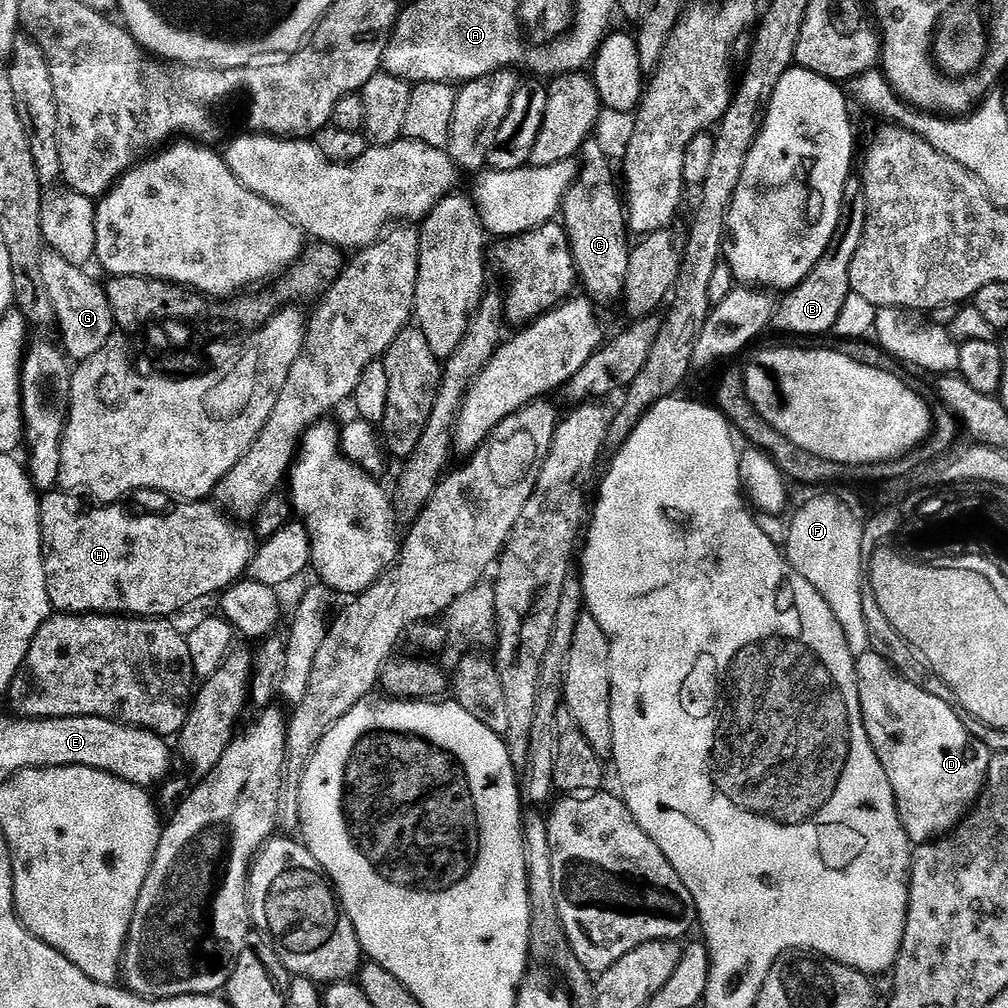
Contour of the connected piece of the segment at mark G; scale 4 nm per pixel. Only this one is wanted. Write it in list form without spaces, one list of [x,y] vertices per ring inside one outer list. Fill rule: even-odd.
[[[45,251],[41,257],[40,269],[44,278],[43,291],[52,299],[60,332],[64,335],[63,351],[69,361],[79,362],[98,354],[114,334],[114,321],[108,296],[101,281],[91,280],[83,268],[71,265],[58,253]]]

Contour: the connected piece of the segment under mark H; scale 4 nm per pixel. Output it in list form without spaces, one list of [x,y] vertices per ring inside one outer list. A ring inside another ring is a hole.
[[[48,490],[40,496],[46,590],[53,609],[60,614],[172,618],[175,612],[235,584],[256,556],[258,540],[253,529],[243,528],[243,523],[208,504],[212,502],[184,502],[169,516],[131,516],[120,508],[124,506],[87,508],[78,497],[63,490]]]

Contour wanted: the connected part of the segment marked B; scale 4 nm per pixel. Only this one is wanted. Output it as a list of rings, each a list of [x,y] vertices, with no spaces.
[[[853,174],[846,178],[842,210],[838,214],[838,226],[834,230],[834,238],[830,238],[830,246],[824,257],[814,266],[814,270],[805,280],[791,289],[784,302],[775,309],[774,328],[780,332],[789,332],[792,336],[824,336],[831,333],[838,322],[838,313],[846,303],[850,286],[850,262],[854,262],[854,254],[858,254],[858,246],[862,242],[862,234],[866,230],[866,214],[868,203],[864,193],[864,181]]]

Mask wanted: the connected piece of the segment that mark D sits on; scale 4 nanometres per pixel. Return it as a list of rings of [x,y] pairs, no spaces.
[[[869,650],[856,657],[856,681],[862,722],[882,770],[890,778],[902,826],[913,845],[931,844],[955,830],[975,808],[994,754],[966,734],[953,705],[906,682],[877,652]]]

